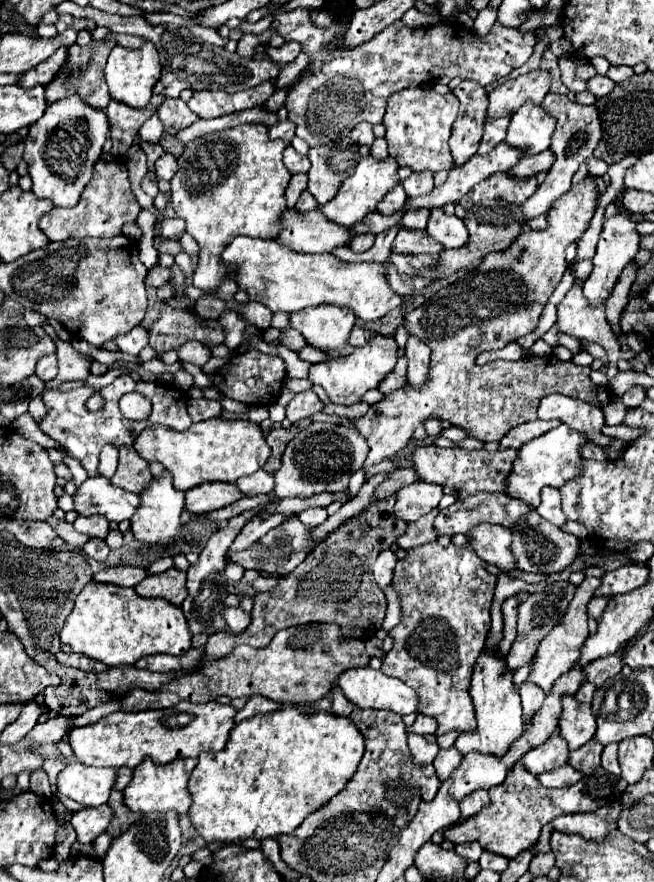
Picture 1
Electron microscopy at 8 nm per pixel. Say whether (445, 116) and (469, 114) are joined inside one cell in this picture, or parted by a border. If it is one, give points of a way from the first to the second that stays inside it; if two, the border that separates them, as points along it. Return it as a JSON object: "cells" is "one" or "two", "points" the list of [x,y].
{"cells":"two","points":[[452,92],[456,95],[457,102],[460,102],[458,116],[456,121],[454,121],[449,140],[455,166]]}

